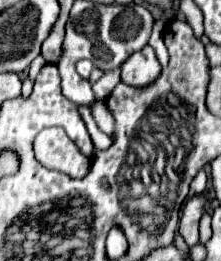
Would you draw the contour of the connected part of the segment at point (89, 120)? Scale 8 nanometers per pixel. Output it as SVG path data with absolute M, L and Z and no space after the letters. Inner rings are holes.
M81 106L81 108L79 108L79 114L81 114L81 118L83 118L83 122L85 122L87 130L89 130L89 136L91 136L91 140L93 140L93 146L95 146L97 150L107 150L107 148L111 146L111 138L97 128L97 124L95 124L95 120L93 120L93 116L91 116L91 110L85 108L85 106Z

